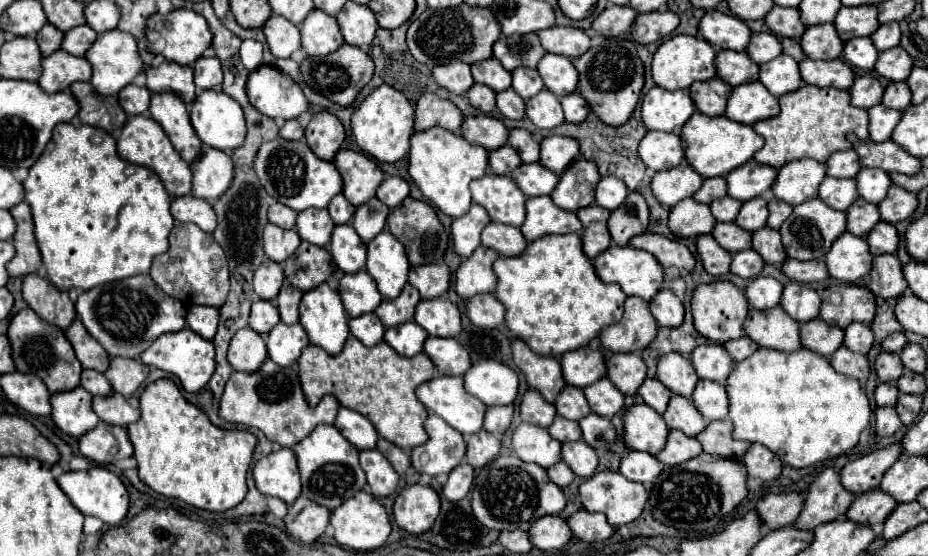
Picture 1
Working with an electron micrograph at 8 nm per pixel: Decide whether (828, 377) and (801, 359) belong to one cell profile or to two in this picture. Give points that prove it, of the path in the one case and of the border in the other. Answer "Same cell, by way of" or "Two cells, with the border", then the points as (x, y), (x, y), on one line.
Same cell, by way of (817, 362)

